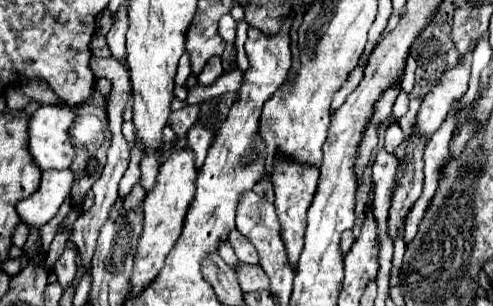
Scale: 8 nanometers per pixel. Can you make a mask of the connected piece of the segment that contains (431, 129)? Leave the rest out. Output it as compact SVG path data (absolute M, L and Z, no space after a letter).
M467 55L453 71L445 73L441 81L425 95L421 109L417 113L417 127L419 133L427 139L441 127L451 101L459 99L467 91L469 83L469 67L471 67L471 55Z

